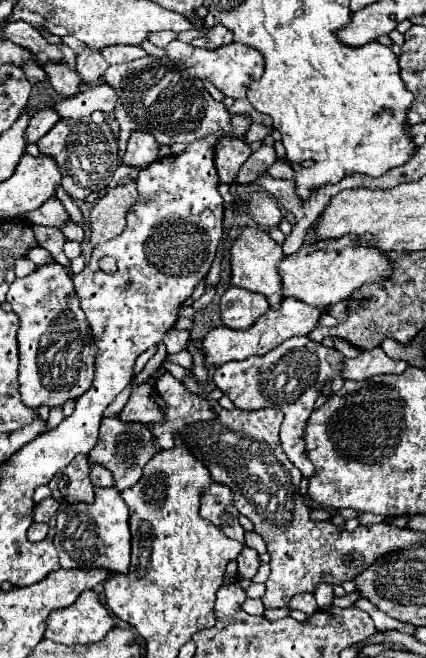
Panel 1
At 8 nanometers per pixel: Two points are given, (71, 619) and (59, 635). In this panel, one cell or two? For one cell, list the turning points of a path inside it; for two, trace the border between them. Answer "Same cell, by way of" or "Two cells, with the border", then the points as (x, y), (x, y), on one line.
Same cell, by way of (61, 635)

